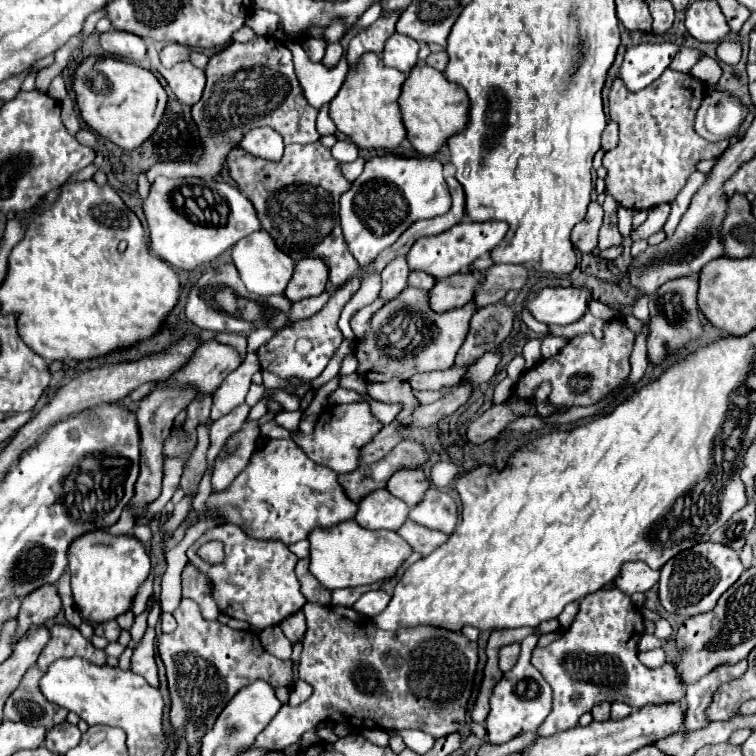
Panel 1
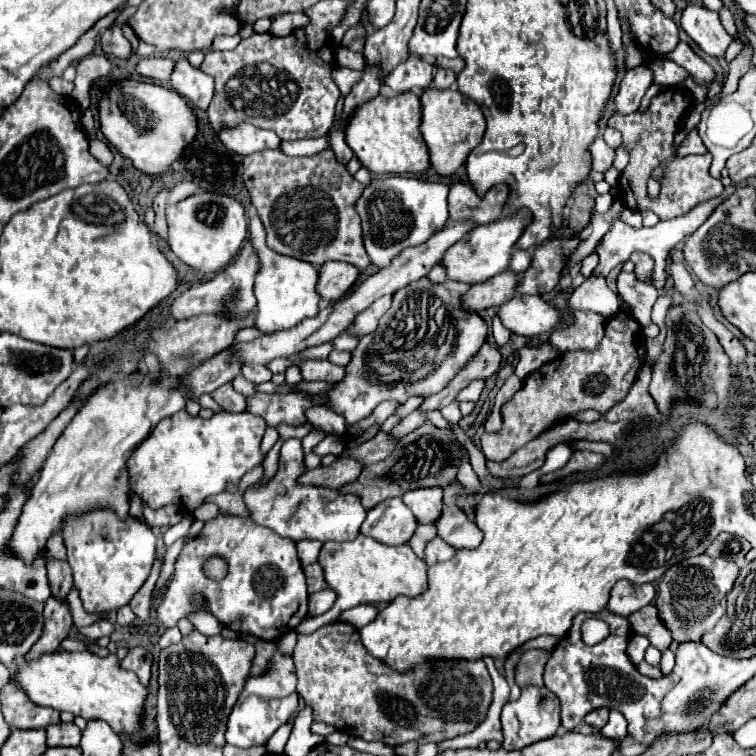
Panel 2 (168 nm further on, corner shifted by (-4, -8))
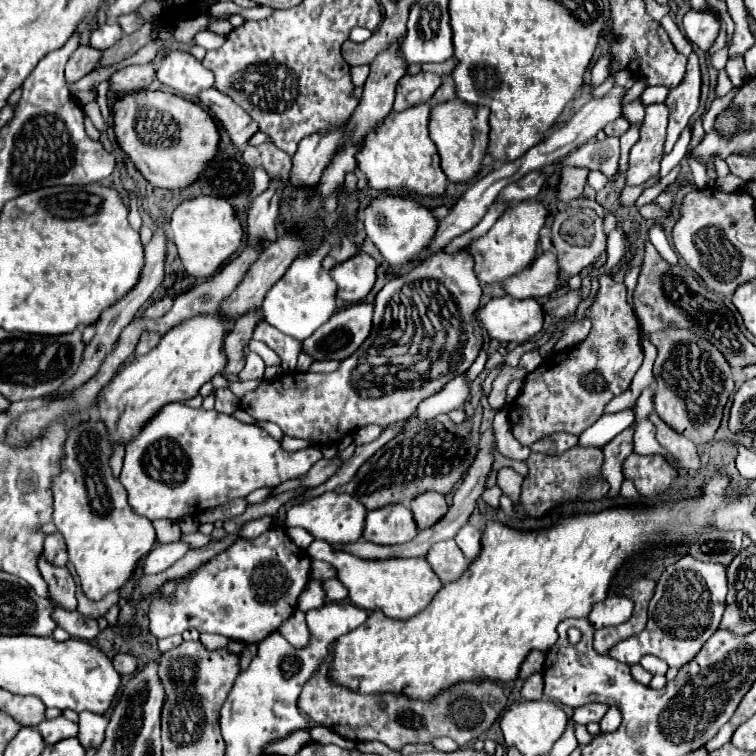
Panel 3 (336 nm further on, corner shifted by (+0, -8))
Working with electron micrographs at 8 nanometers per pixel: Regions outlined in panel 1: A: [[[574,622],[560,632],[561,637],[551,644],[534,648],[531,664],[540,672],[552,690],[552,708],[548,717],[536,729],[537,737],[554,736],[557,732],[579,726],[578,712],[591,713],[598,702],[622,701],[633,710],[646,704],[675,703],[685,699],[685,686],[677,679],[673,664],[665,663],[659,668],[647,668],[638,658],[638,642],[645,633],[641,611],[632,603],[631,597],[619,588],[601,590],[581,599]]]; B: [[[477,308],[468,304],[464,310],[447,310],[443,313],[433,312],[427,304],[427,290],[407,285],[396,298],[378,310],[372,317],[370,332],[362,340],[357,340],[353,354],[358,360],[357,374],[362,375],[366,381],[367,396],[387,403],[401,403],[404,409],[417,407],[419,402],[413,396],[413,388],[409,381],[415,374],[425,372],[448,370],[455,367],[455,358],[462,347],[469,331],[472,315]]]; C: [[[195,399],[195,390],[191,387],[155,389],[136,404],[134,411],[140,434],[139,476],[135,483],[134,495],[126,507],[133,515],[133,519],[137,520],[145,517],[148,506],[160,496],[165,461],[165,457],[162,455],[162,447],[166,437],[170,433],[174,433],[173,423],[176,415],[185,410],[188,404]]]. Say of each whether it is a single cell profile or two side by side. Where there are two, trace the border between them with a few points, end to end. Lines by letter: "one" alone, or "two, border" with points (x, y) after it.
A: one
B: two, border (408, 381), (392, 378), (381, 382), (366, 382)
C: one

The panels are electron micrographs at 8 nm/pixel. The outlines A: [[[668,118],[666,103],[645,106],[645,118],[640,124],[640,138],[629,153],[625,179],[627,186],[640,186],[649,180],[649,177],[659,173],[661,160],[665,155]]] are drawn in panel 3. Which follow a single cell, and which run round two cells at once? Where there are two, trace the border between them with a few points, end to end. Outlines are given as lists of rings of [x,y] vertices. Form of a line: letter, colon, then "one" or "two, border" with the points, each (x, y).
A: one

